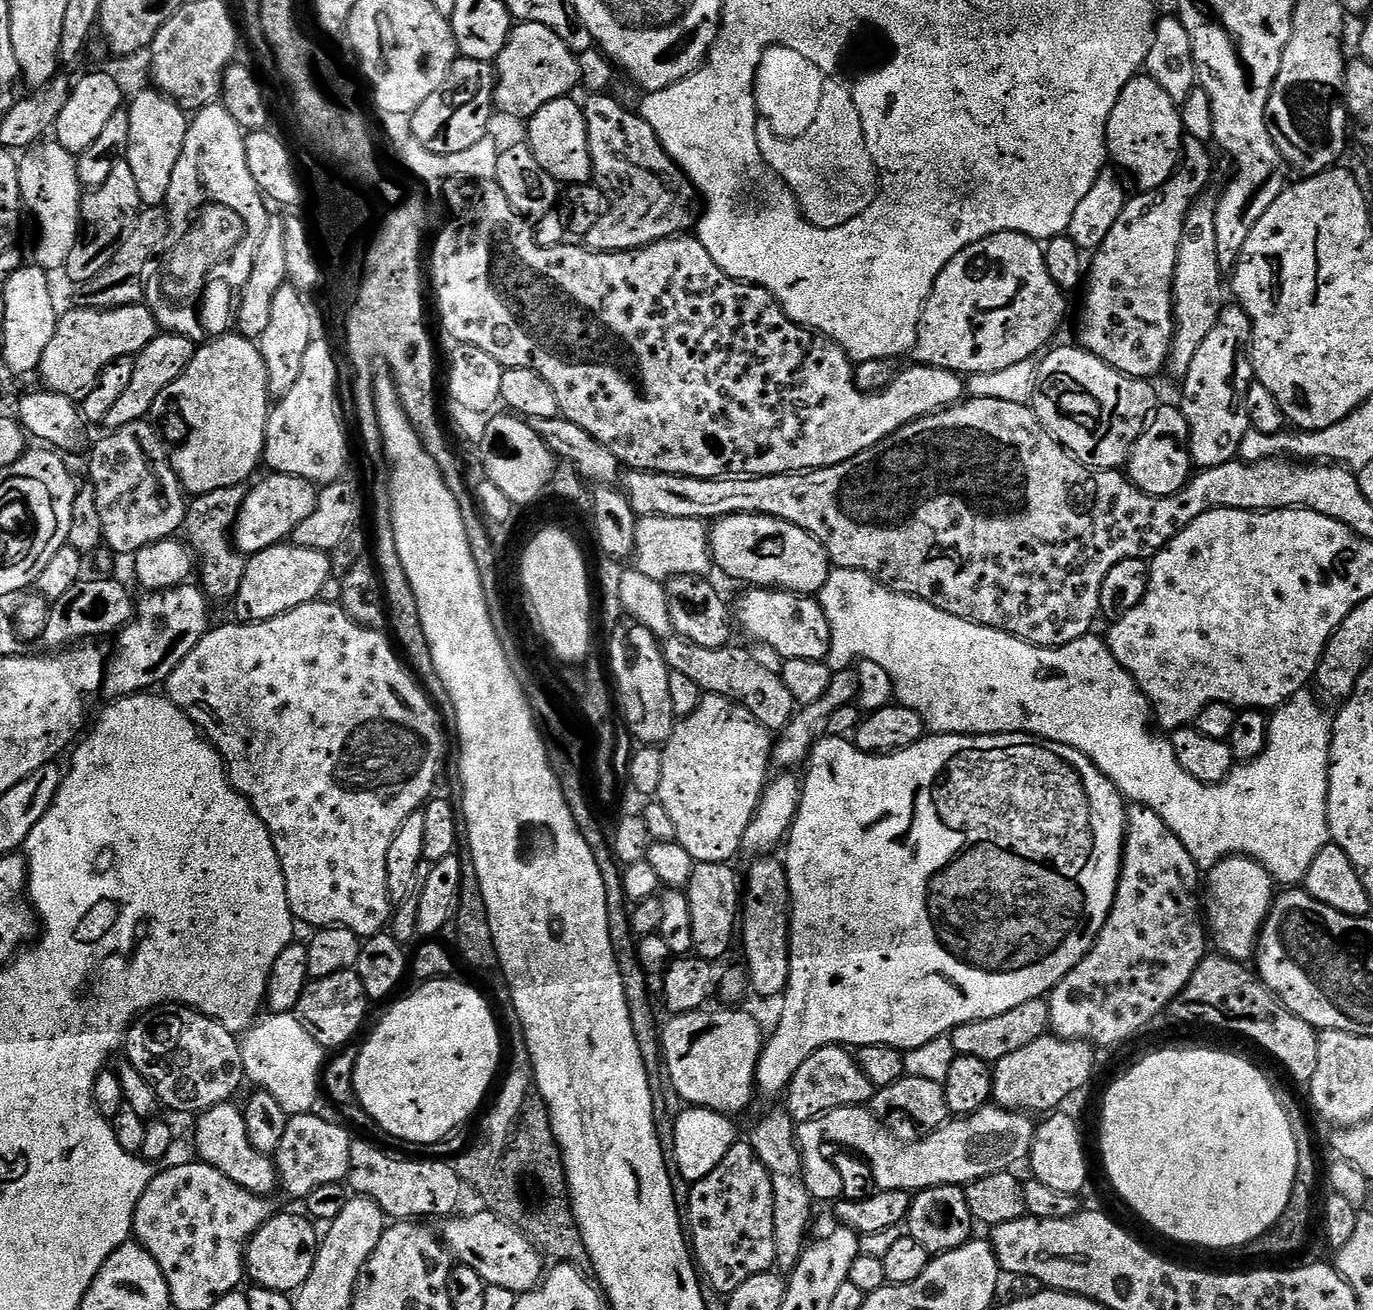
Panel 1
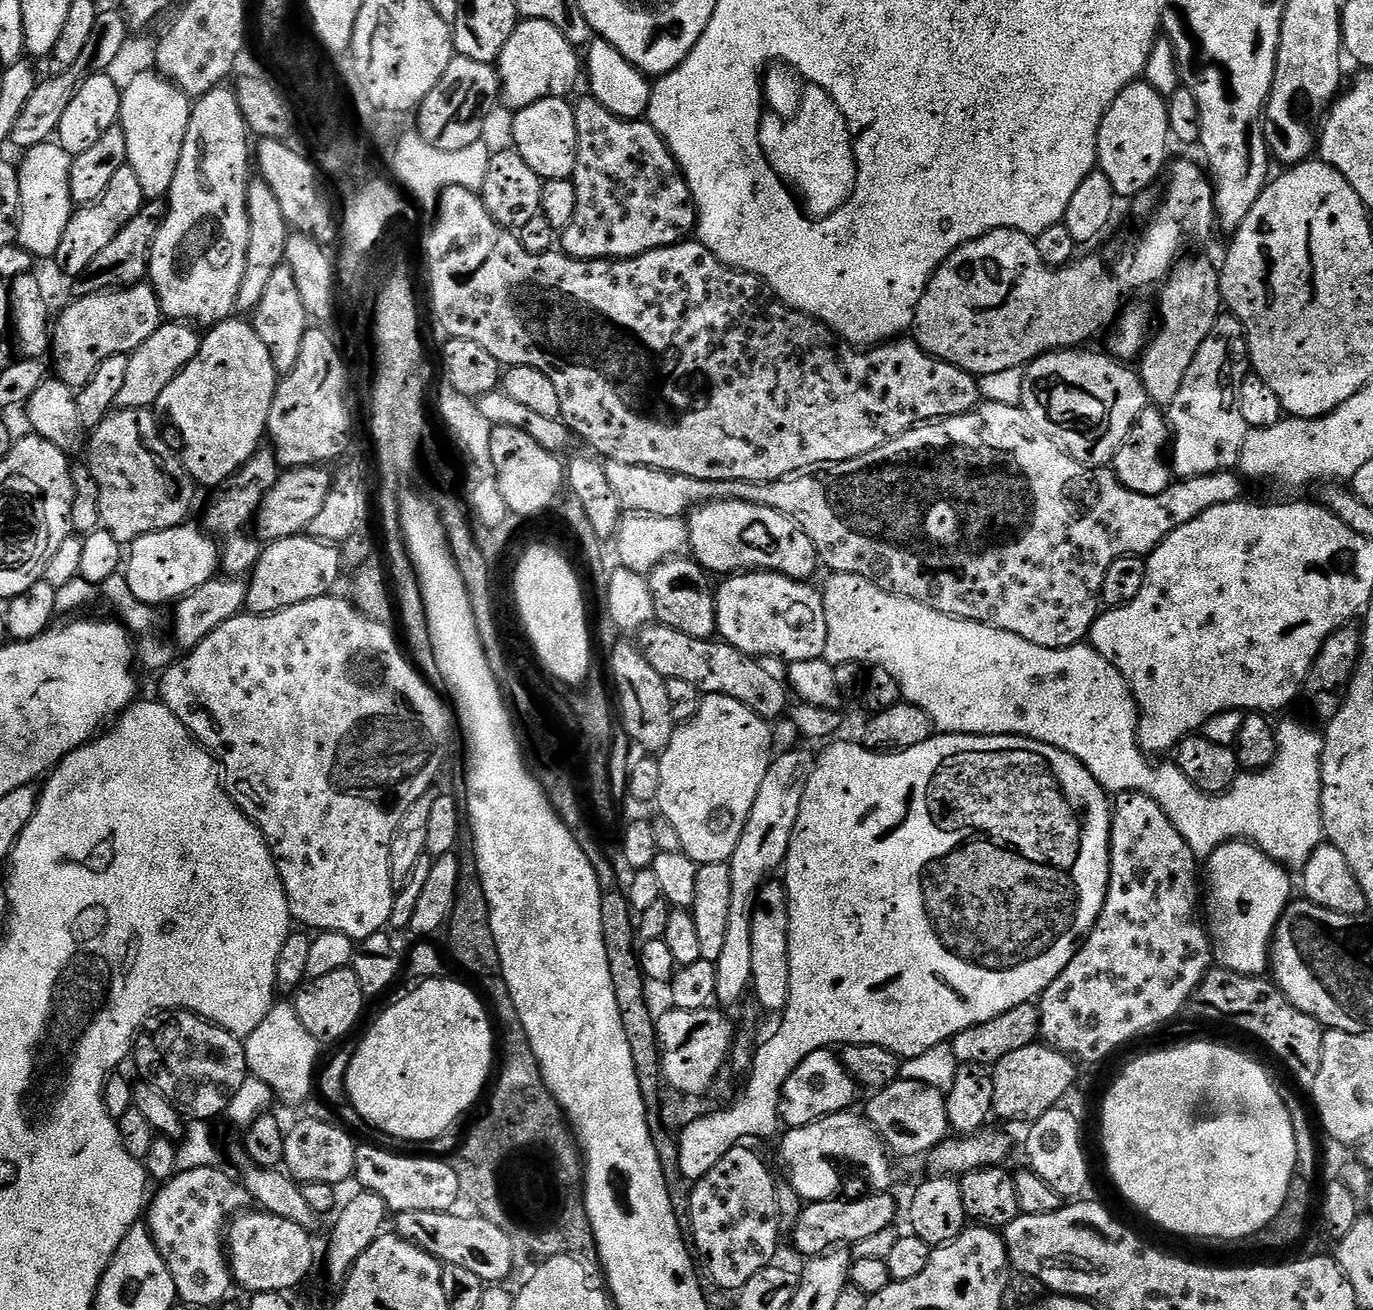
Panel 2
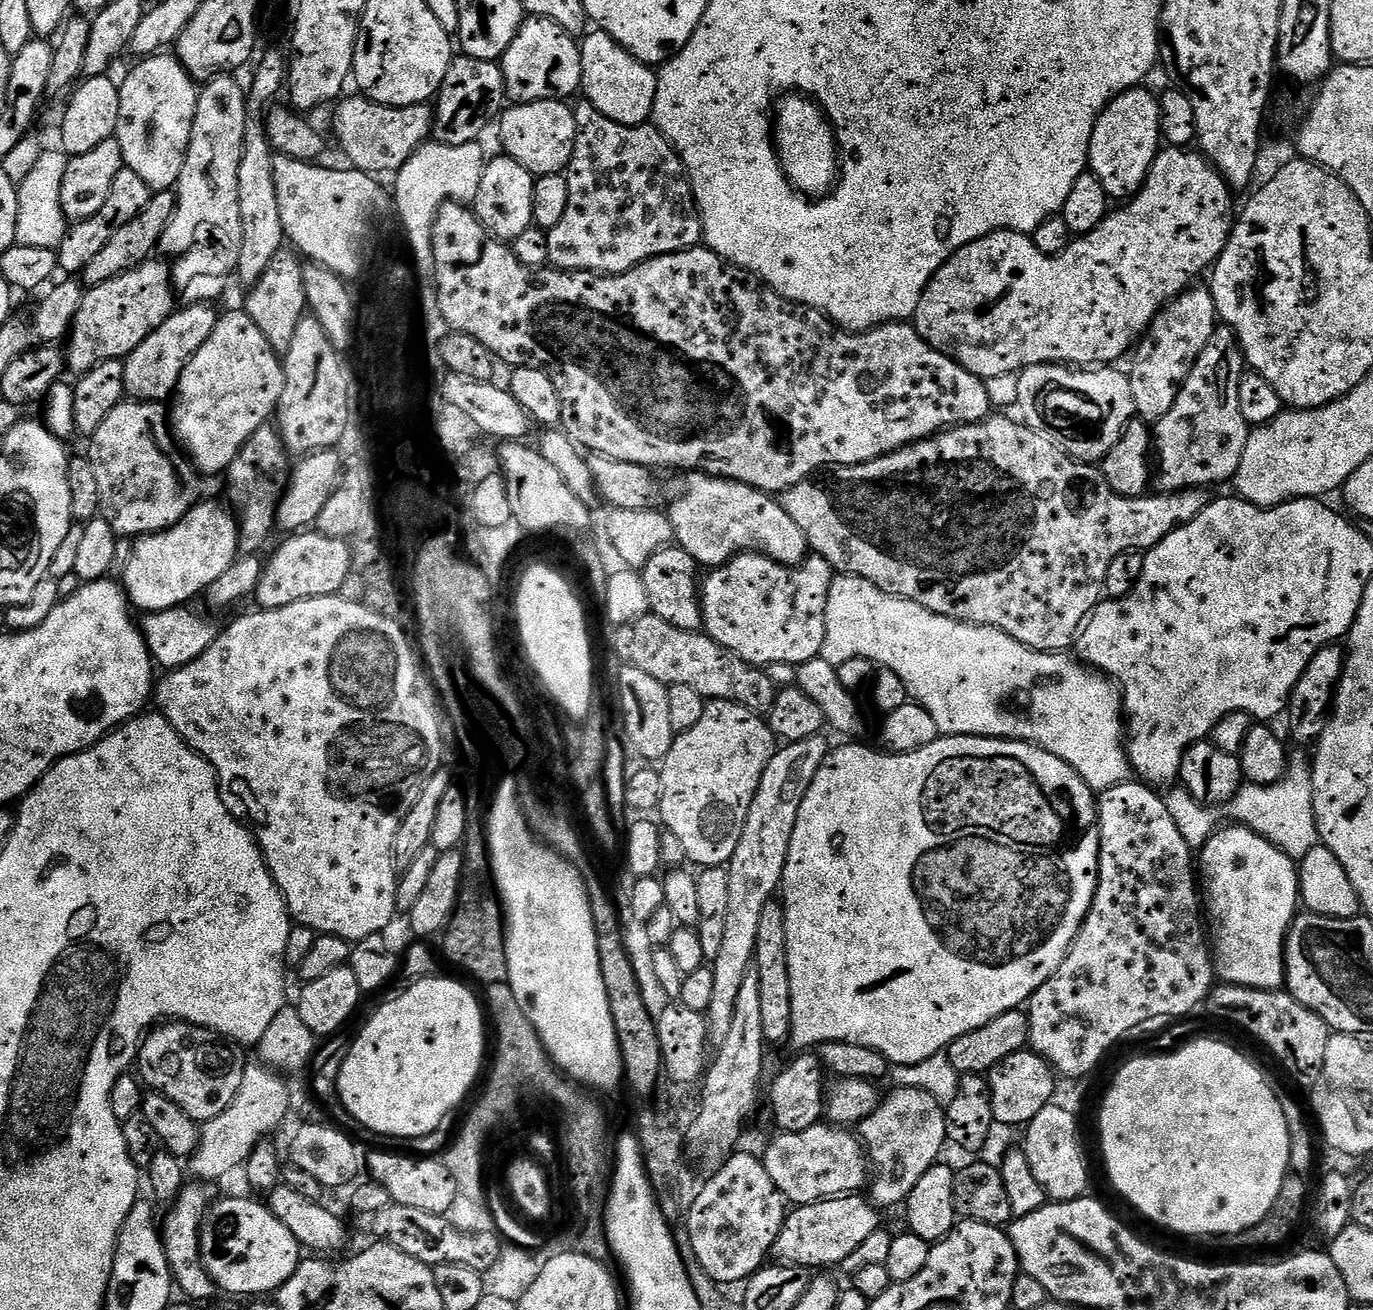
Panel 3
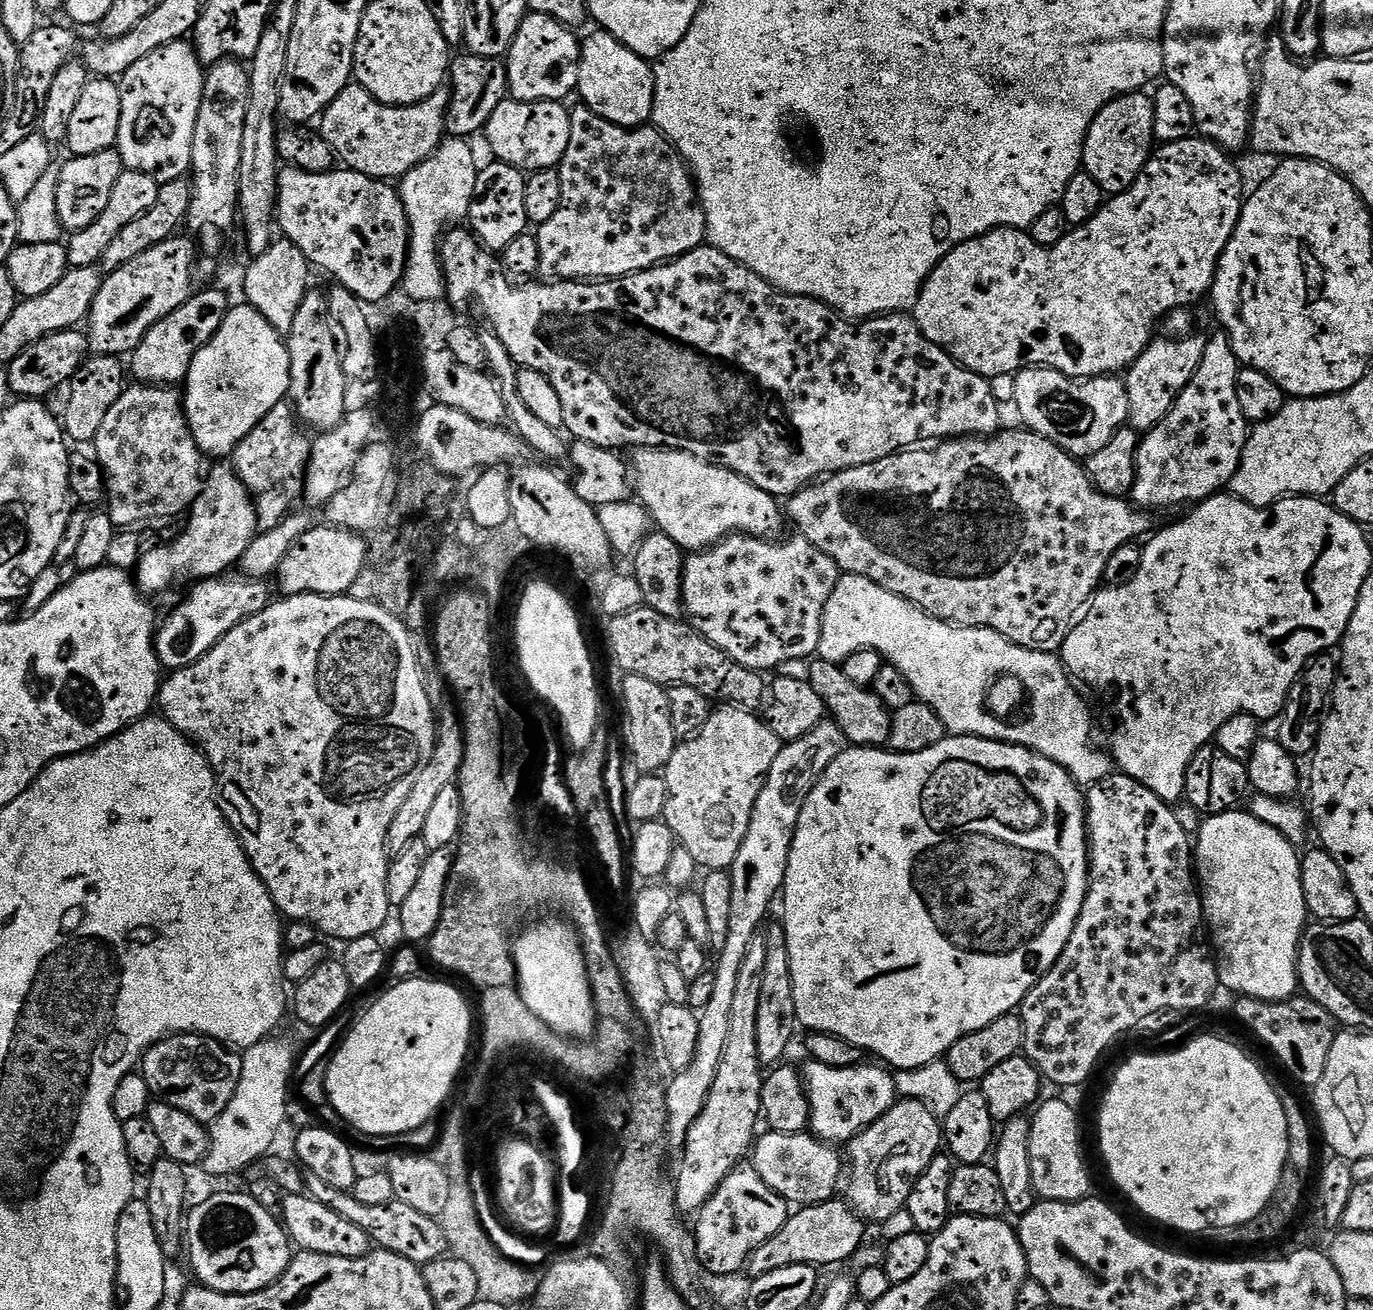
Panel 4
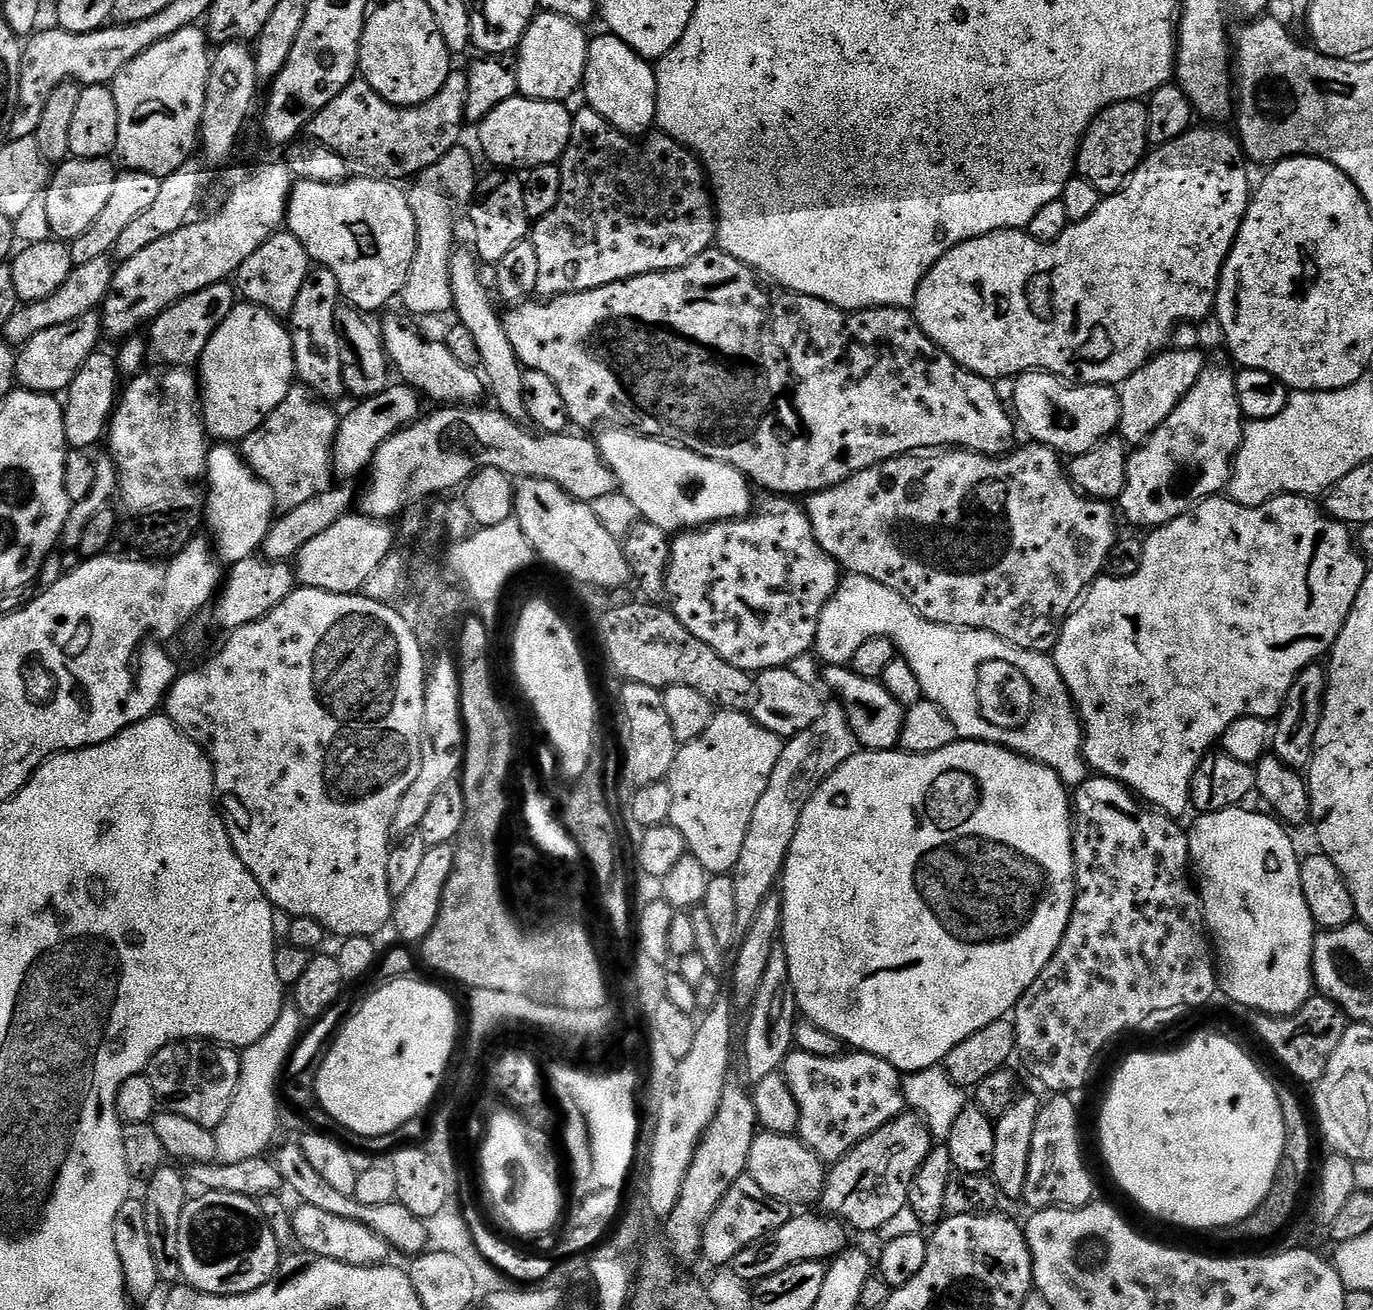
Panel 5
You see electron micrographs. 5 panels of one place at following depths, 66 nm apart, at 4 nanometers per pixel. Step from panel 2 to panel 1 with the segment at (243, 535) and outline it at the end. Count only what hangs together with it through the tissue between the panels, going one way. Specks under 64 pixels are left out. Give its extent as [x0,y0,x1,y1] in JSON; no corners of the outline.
[182,484,247,602]

